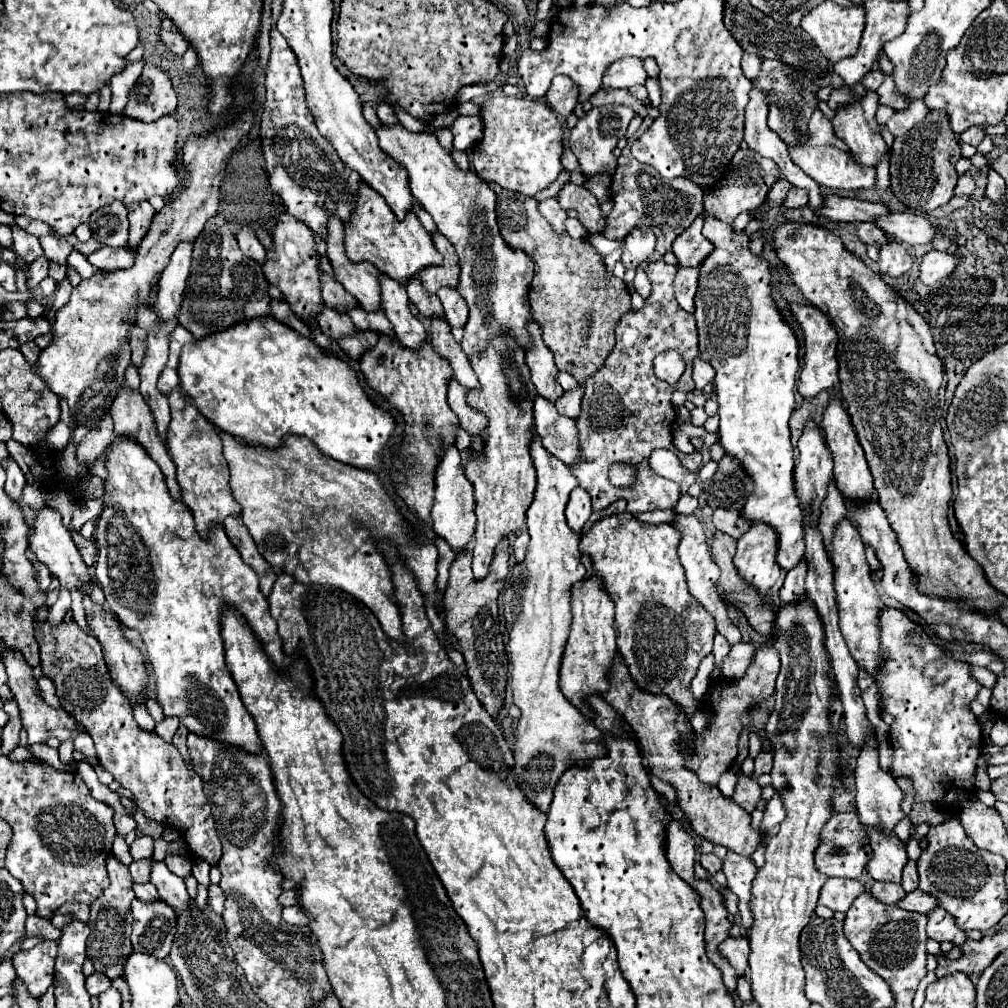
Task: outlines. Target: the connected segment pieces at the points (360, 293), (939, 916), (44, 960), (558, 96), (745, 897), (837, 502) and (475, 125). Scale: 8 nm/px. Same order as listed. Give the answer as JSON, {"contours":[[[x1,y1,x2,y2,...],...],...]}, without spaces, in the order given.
{"contours":[[[329,214,327,222,327,258,333,266,335,278,345,286,347,292,351,292,359,304,367,310,379,310,381,308,381,288,379,288,379,270,371,262,351,262,345,256,343,248,343,222,335,214]],[[943,908,933,910,928,915,926,926,928,937,939,943,949,941,955,945,964,944,967,936,961,928,958,928,954,920,954,917]],[[43,940,31,950,13,956,17,978,23,980,33,998,41,998,53,982,53,964,57,956,57,942]],[[555,76,545,98,547,98,547,104,549,104,559,116,567,118,567,116,573,112,573,108,577,106,579,90,577,90,577,84,575,84,571,78]],[[729,850,725,862,723,862,723,872,727,876,727,888,737,894,739,898,739,912,741,912,741,928,745,928,747,932,753,926,753,914,749,910,749,902,751,902,751,886,753,880,757,876,757,866,753,862,753,858,735,854,733,850]],[[829,482,829,496,825,496,825,502,821,504,821,518,819,518,819,530,823,534,827,552,831,554,831,536,833,536,833,526,837,520,841,520,847,514,845,500,841,494,837,494,837,484]],[[459,116,453,126,453,146,457,150,469,150,481,142,481,118,479,116]]]}

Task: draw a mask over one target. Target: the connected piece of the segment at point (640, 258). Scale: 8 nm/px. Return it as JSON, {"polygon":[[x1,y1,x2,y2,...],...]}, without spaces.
{"polygon":[[647,226,631,230,625,238,625,248,623,248,623,256,621,256,623,266,625,268,641,266,645,260,649,260,653,256,655,244,657,244,657,238,653,236,653,232]]}

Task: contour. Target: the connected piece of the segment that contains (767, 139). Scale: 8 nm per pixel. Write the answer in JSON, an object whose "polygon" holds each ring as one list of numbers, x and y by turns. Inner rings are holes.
{"polygon":[[753,88,753,90,749,92,749,97,749,104,747,104,747,110,745,110,743,140,745,140,745,142,747,142,747,146,749,146,749,148,753,148,755,152,761,152,763,156,769,156,773,162,777,162,777,166,779,166,781,174,783,174,783,176,785,176,793,186,805,188,805,190,809,192,809,206,811,206,811,210,813,210,813,212,819,212,819,210,823,208,823,192,821,192,819,184,817,184,813,178,809,178,803,170,799,170,799,168,795,166,795,162,789,158,789,152,787,152,785,142,777,136,777,132,773,132,773,130,767,126,769,106,767,106,767,100,765,100,765,92,761,92,761,90]]}

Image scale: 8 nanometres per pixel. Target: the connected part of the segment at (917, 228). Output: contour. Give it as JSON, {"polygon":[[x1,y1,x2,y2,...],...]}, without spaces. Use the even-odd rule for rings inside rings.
{"polygon":[[891,212,875,220,875,224,905,246,919,246,935,240,935,226,925,216]]}

